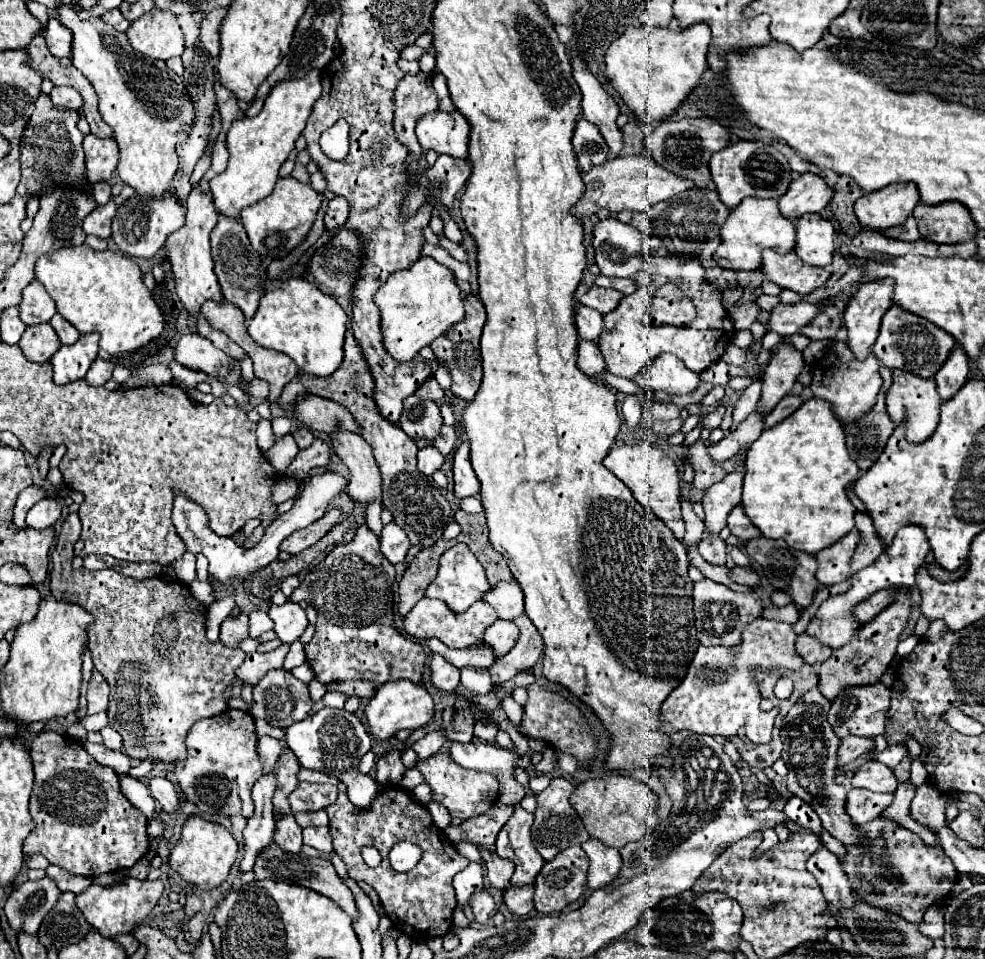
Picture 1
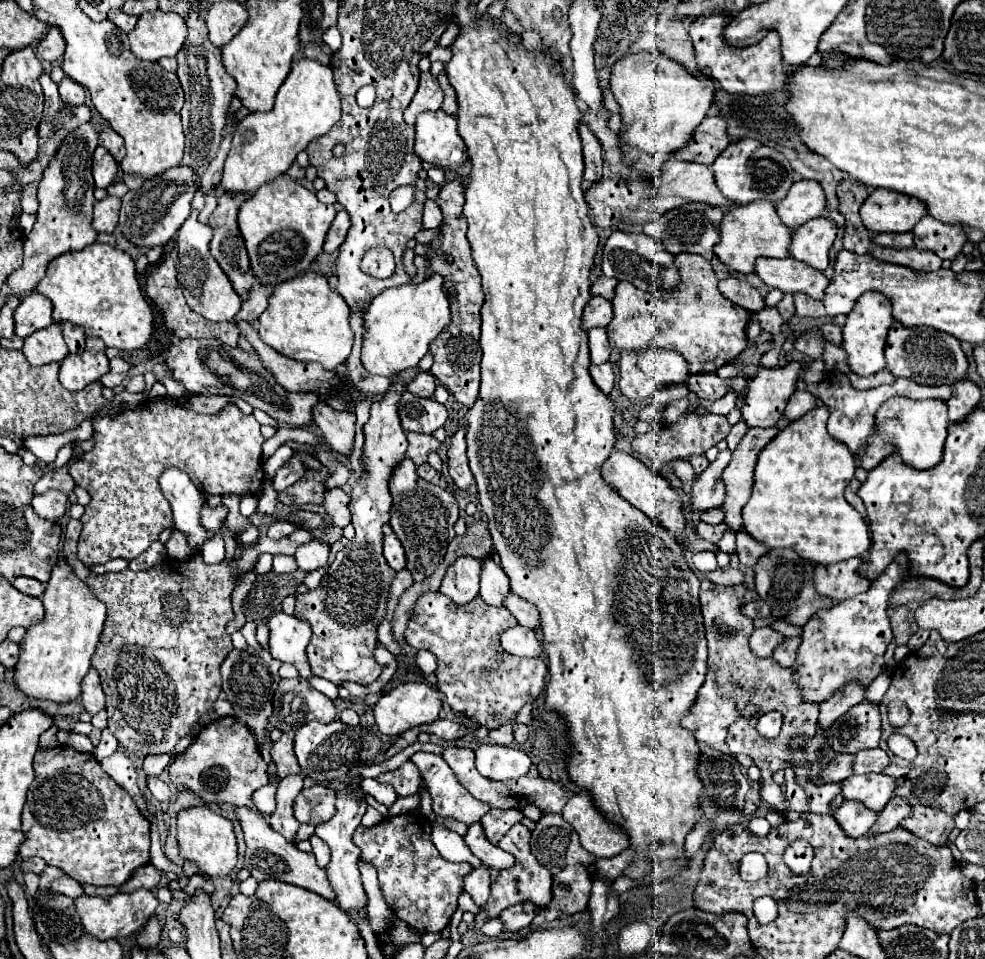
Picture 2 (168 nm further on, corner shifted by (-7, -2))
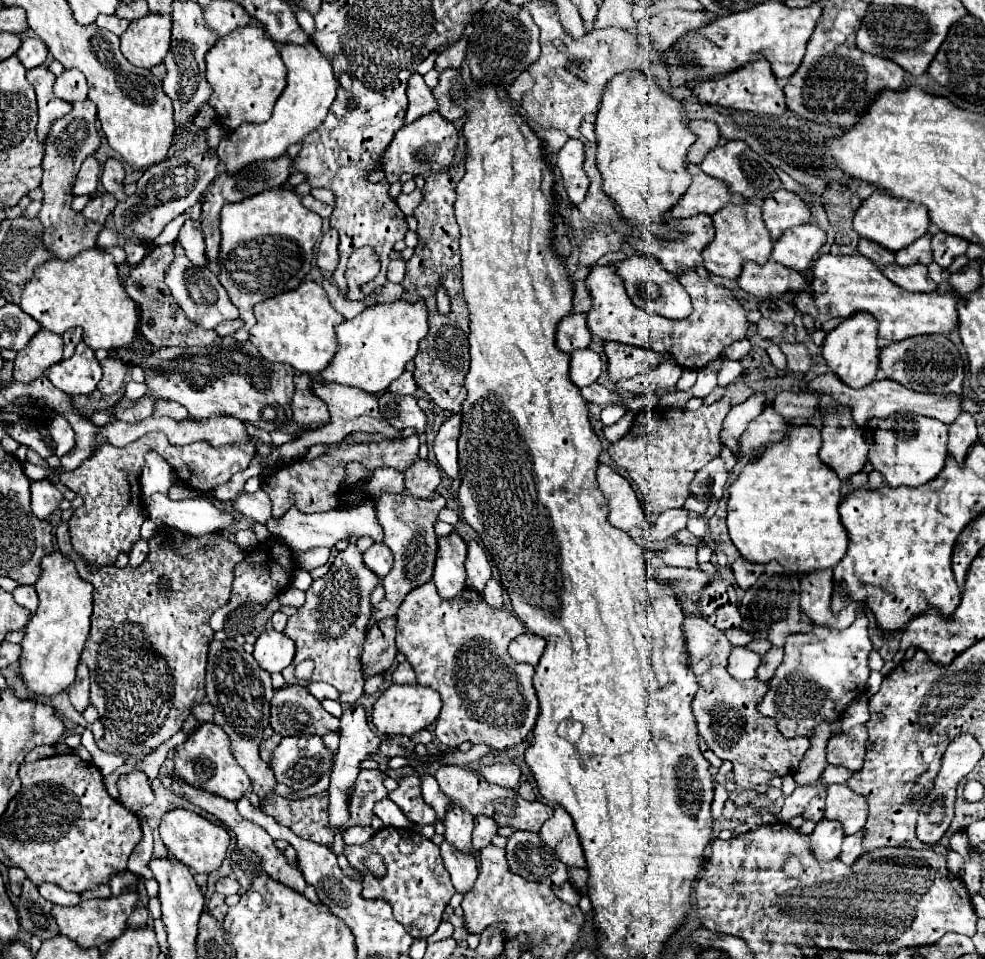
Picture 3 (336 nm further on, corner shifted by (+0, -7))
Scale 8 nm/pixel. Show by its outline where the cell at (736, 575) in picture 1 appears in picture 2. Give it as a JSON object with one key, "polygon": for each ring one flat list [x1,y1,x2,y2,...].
{"polygon":[[724,567,724,569,716,569,708,575,708,579,712,583,718,583,720,587,736,587,744,581,744,573,740,569,732,569,732,567]]}

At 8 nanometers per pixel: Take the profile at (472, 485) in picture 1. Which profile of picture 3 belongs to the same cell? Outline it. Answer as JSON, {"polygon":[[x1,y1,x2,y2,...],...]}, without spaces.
{"polygon":[[453,414,449,416,433,442,433,450,437,456,437,462,441,466,441,470,449,476,449,478,457,478,459,474,459,466,457,466,457,438,459,438,459,428,461,428,461,414]]}

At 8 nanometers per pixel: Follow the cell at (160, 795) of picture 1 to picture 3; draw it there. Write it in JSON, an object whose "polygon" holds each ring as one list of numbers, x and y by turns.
{"polygon":[[139,770,119,776,117,786,121,792,121,804,131,812,139,812,143,806,155,800,151,786,149,786,149,778]]}

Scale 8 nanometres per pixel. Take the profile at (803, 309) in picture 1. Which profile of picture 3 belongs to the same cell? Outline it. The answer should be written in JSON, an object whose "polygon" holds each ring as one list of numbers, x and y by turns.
{"polygon":[[823,254,813,262,811,276,811,284,795,296,793,304,813,320,827,322,829,318,849,318,857,312,869,312,879,322,879,336,889,342,899,342,917,334,947,334,957,328,959,296,937,292,907,292,885,278,883,272,861,254]]}

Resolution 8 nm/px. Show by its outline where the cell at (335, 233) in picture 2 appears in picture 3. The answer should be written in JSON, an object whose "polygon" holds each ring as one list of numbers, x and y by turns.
{"polygon":[[329,230,321,244,319,244,319,254,317,254,317,266,323,270,323,272,333,272,337,268,337,262,339,262,339,234,337,230]]}

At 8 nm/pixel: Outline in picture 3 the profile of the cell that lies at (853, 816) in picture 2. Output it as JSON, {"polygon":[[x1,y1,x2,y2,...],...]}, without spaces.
{"polygon":[[823,818,817,822,813,830,813,836,809,840,809,850,813,850,813,856,819,862,829,862,839,856,841,840,843,840,841,824]]}

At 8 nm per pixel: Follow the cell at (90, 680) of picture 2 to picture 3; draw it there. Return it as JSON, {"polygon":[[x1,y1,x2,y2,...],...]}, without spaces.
{"polygon":[[85,664,77,666,77,678,75,678,73,686,69,686,67,694,71,698,71,704,79,712,83,712,91,704,91,700,89,700,89,668]]}

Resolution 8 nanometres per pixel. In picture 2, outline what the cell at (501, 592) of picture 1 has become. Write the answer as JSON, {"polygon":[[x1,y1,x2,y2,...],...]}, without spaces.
{"polygon":[[494,559,482,563,482,577,480,577,480,597,488,605,504,605,504,597,510,595,510,581,504,573,502,565]]}

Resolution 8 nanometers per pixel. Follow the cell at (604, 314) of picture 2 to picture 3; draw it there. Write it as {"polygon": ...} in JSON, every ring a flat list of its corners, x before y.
{"polygon":[[571,314,561,318,557,324,557,334,555,334,557,348,565,354,571,354,573,350,587,348,591,342,591,332,587,328,585,314]]}

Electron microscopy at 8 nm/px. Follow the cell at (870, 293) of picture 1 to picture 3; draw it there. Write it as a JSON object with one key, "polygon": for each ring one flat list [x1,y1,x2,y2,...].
{"polygon":[[855,314,853,318,843,320,835,330,831,330,825,340,821,354,825,358,825,364,831,372,841,378,847,386,861,388,875,380,877,364,879,364,879,348,877,348,877,320,871,314]]}

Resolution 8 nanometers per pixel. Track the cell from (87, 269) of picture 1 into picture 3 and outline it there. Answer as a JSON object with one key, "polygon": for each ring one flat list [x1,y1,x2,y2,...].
{"polygon":[[99,248,85,250,71,260,49,258,25,284,19,306,49,332,63,334,69,328,81,326,83,342,93,350,115,350,127,346,137,334,137,306,119,282,113,256]]}

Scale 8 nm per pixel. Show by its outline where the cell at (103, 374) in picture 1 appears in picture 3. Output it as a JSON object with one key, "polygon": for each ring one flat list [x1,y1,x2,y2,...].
{"polygon":[[109,356,109,358,101,360,101,368,103,368,103,378,97,384,97,390,101,394,115,394,123,386,127,366,119,358]]}

